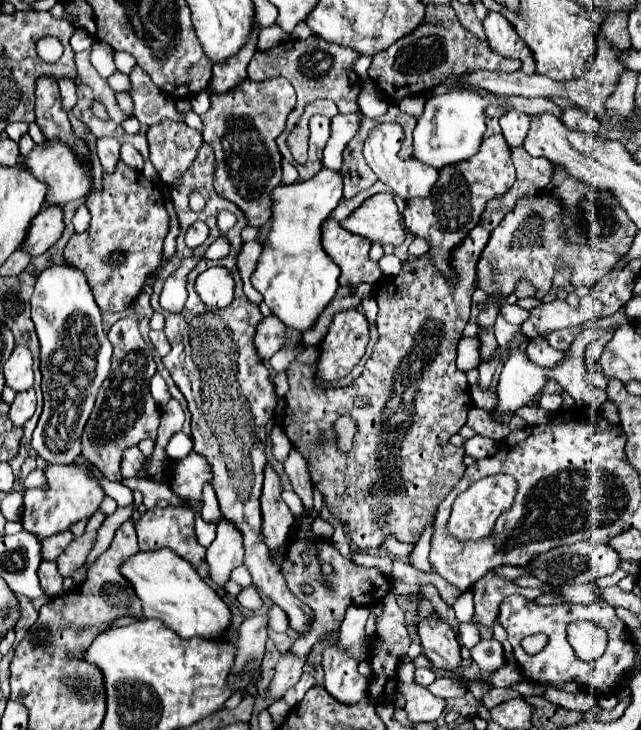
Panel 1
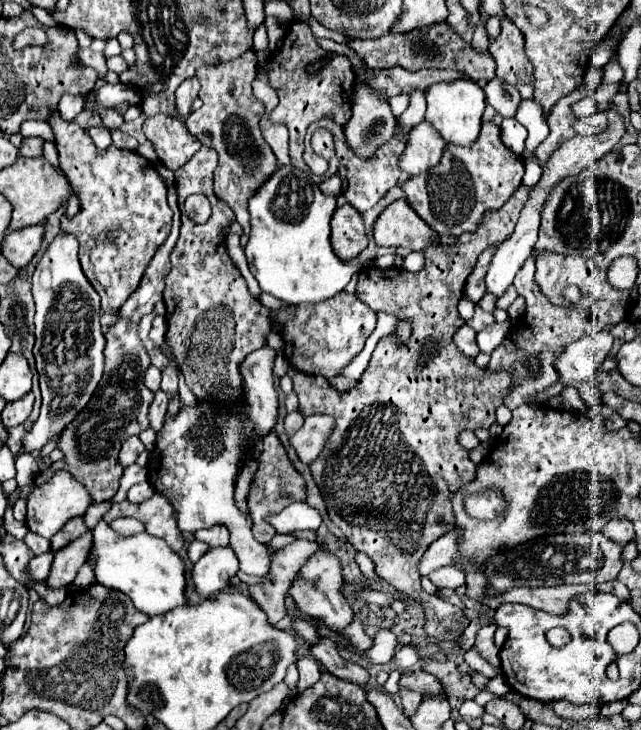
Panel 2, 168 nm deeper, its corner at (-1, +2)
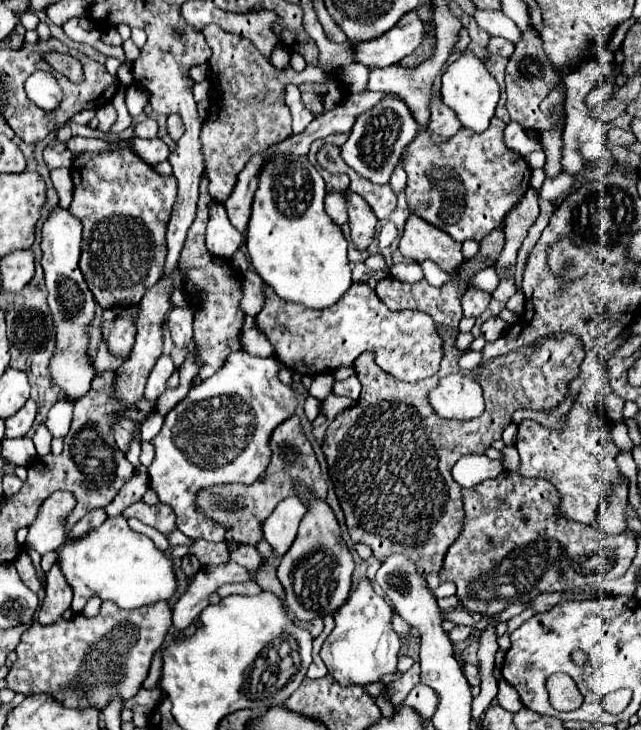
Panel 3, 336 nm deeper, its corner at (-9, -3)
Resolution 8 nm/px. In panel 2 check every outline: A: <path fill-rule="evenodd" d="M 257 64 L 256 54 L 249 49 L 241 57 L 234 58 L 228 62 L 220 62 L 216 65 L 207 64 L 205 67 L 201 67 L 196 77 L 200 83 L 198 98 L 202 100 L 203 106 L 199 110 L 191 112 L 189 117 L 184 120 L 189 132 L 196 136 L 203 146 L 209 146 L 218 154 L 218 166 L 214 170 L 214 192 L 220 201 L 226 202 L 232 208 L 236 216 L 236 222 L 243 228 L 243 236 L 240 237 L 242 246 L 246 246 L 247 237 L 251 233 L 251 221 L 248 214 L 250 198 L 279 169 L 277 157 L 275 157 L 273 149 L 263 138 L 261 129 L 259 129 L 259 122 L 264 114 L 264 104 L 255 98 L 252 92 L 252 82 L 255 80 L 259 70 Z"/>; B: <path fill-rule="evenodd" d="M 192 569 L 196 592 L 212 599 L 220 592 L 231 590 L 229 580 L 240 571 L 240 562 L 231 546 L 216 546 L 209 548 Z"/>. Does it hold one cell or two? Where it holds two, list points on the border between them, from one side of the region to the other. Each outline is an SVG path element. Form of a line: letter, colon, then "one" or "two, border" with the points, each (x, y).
A: one
B: one

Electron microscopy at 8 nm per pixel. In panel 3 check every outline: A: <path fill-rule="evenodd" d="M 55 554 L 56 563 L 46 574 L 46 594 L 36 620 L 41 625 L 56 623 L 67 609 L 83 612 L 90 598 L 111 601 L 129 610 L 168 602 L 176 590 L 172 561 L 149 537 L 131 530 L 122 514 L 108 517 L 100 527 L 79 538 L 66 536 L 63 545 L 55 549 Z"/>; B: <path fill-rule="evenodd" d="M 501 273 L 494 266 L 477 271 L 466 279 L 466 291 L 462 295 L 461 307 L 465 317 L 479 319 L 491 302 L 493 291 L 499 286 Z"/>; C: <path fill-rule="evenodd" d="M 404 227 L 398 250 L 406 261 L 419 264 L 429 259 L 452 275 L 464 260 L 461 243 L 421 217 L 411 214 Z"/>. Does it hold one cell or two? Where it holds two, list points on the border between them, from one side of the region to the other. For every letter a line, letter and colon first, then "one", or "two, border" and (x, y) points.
A: two, border (56, 561), (62, 576), (70, 588), (72, 607)
B: two, border (466, 288), (479, 288), (491, 294)
C: one

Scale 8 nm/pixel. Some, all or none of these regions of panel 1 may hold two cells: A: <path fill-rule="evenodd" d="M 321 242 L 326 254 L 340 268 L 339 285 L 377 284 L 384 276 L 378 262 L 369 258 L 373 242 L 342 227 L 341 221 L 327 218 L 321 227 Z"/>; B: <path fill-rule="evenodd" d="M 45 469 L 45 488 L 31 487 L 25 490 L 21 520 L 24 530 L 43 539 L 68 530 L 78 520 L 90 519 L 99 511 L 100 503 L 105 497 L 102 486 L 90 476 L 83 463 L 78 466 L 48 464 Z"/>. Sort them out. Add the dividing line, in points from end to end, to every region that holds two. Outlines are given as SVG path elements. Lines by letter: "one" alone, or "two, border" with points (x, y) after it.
A: one
B: one

